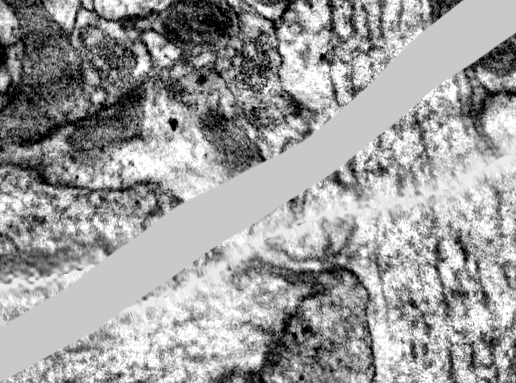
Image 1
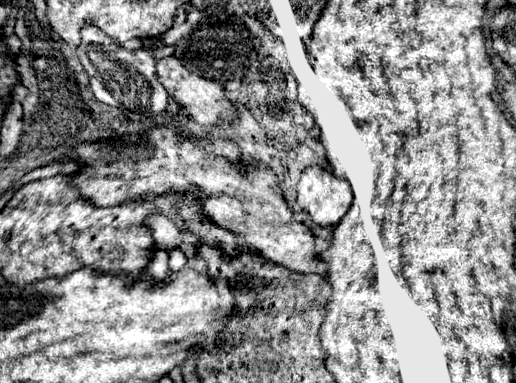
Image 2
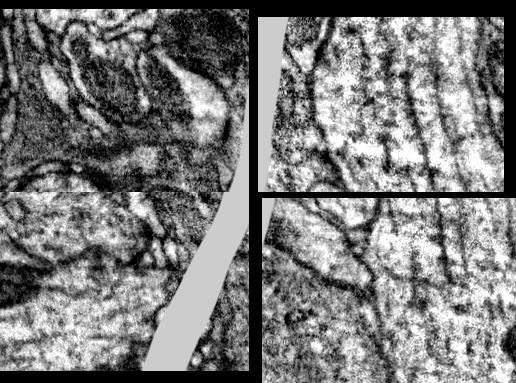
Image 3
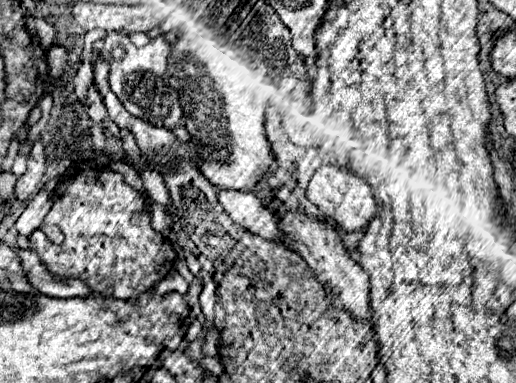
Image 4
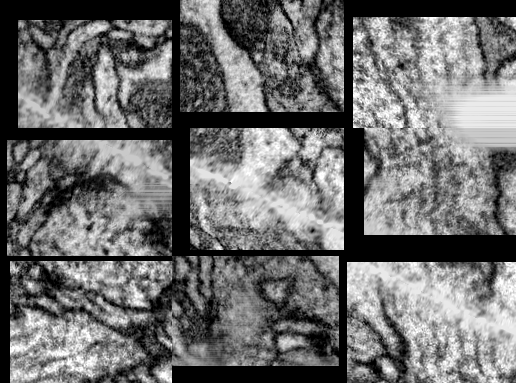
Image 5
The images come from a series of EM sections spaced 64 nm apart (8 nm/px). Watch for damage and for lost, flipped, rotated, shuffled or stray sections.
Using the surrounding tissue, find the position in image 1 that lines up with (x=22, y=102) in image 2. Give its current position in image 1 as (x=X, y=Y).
(x=6, y=91)

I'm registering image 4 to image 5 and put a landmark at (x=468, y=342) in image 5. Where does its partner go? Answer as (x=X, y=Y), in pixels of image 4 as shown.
(x=456, y=347)

